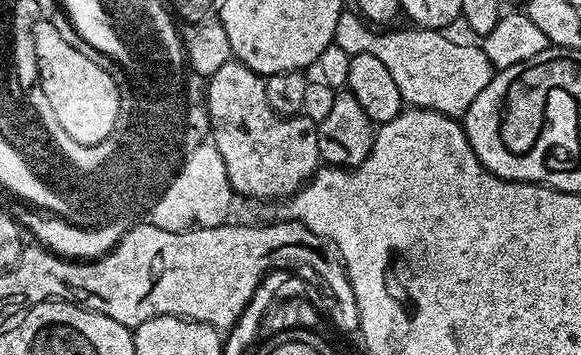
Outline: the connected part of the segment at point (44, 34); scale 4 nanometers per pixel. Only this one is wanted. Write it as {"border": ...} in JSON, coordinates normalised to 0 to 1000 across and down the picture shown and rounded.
{"border":[[[71,59],[59,76],[64,231],[96,315],[103,355],[141,408],[165,408],[179,397],[200,352],[207,307],[200,228],[193,228],[193,217],[167,163],[157,161],[146,141],[141,146],[138,135],[126,132],[103,90],[86,87],[83,68],[86,65]]]}

